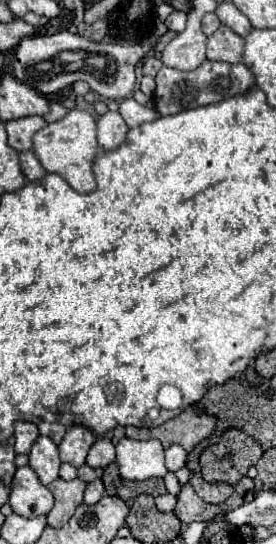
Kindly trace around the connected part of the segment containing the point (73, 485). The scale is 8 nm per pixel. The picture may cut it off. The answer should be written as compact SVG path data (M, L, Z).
M57 477L49 489L55 495L55 505L47 515L47 523L51 527L63 527L63 523L67 523L67 519L73 515L75 507L83 503L83 491L85 491L87 483L81 479L71 479L65 481L61 477Z

